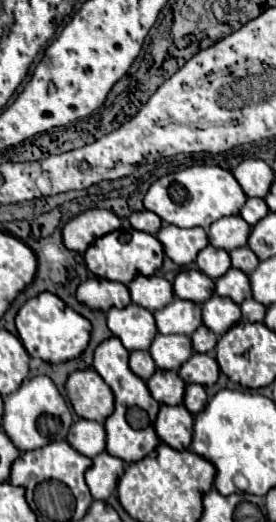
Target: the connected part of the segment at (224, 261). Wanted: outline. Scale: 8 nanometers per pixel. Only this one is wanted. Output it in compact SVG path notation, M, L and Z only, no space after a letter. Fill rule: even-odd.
M208 245L198 253L196 263L202 273L206 273L212 279L218 279L230 269L230 255L224 249L216 249Z

